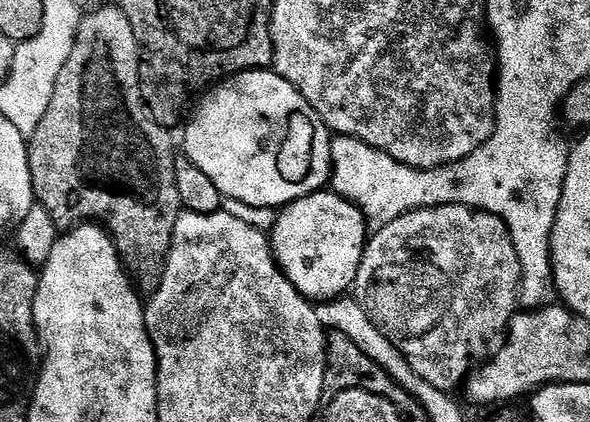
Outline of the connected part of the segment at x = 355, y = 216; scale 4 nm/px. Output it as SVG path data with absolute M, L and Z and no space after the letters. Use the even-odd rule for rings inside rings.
M313 190L309 196L295 200L279 209L278 215L270 229L270 256L278 267L284 271L289 285L309 302L327 302L340 297L349 291L350 285L356 275L356 268L360 264L360 257L364 255L366 232L364 215L355 205L349 203L342 196L337 196L331 190Z

